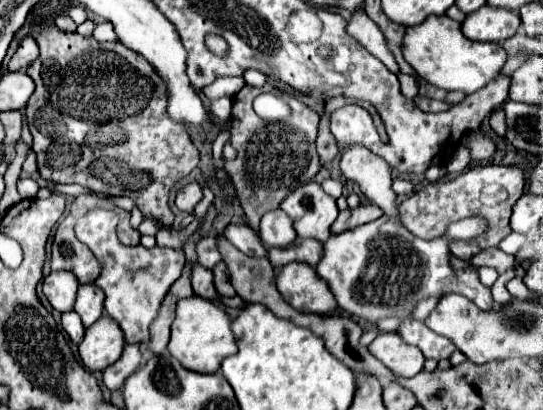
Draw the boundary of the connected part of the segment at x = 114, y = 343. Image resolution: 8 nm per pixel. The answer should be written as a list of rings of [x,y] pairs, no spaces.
[[[103,315],[93,323],[87,331],[83,341],[79,343],[79,357],[91,373],[103,371],[113,365],[123,353],[123,335],[109,315]]]

